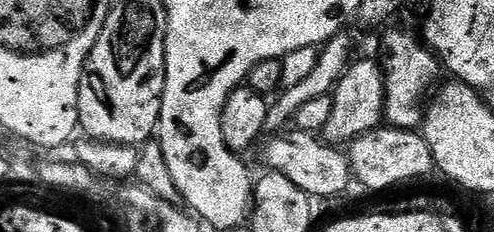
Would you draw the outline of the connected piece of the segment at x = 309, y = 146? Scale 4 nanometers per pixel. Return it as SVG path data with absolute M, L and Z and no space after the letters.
M284 130L269 137L270 142L264 150L264 158L271 171L286 176L294 181L298 188L307 192L308 196L330 198L347 190L352 184L351 170L347 155L337 147L320 141L307 131Z

